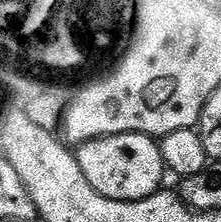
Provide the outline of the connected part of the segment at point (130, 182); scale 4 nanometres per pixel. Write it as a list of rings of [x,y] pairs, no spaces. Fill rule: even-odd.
[[[121,132],[118,136],[86,140],[76,149],[75,155],[79,170],[83,170],[83,178],[87,178],[94,190],[109,200],[142,200],[162,191],[164,184],[161,183],[167,177],[160,143],[141,132]]]

